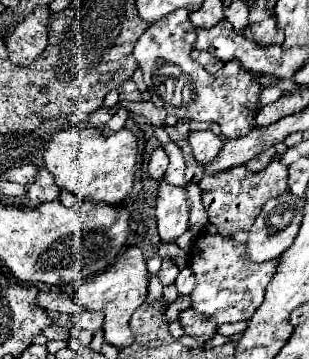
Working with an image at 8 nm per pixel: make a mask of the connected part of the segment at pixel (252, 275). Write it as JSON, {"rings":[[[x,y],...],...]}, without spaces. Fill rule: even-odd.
{"rings":[[[200,234],[190,250],[190,268],[196,276],[196,286],[190,292],[192,298],[192,306],[196,312],[212,318],[218,326],[224,322],[240,322],[240,320],[248,320],[252,318],[254,310],[262,304],[264,298],[264,290],[272,278],[272,274],[276,272],[276,262],[262,262],[262,264],[252,264],[244,258],[244,246],[232,242],[230,238],[224,238],[220,234]]]}

